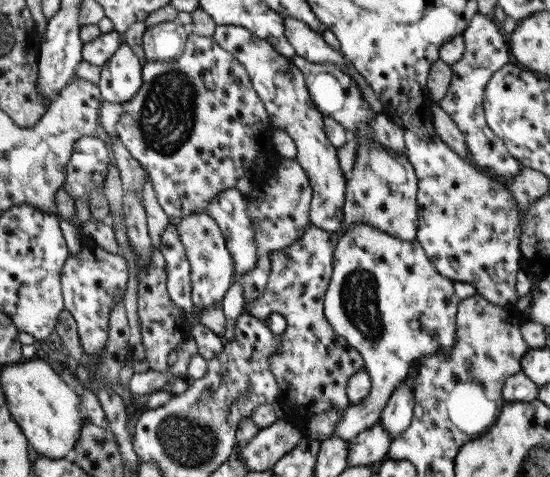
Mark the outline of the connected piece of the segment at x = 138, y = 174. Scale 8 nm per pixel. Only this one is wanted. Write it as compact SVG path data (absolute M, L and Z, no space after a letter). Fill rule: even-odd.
M109 136L109 143L111 143L111 151L120 175L122 189L124 192L135 193L140 197L144 179L147 178L144 168L130 156L118 137Z

